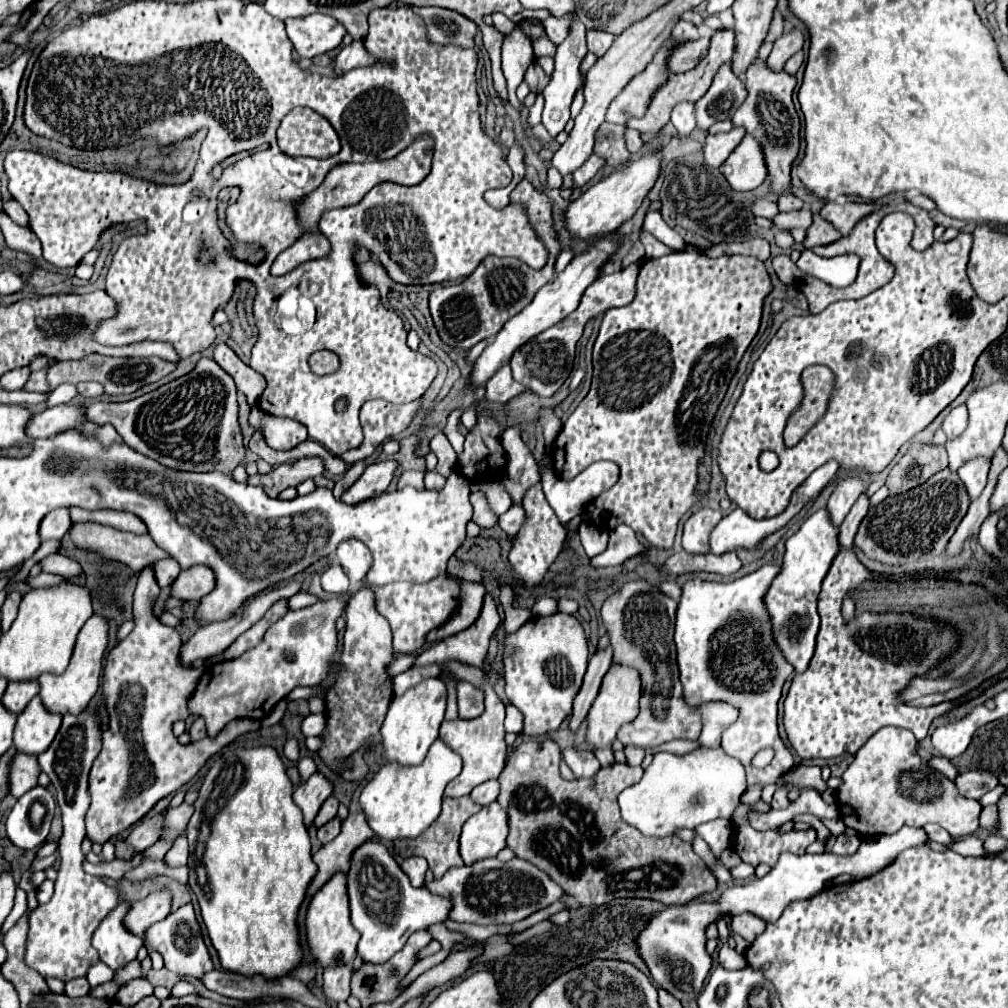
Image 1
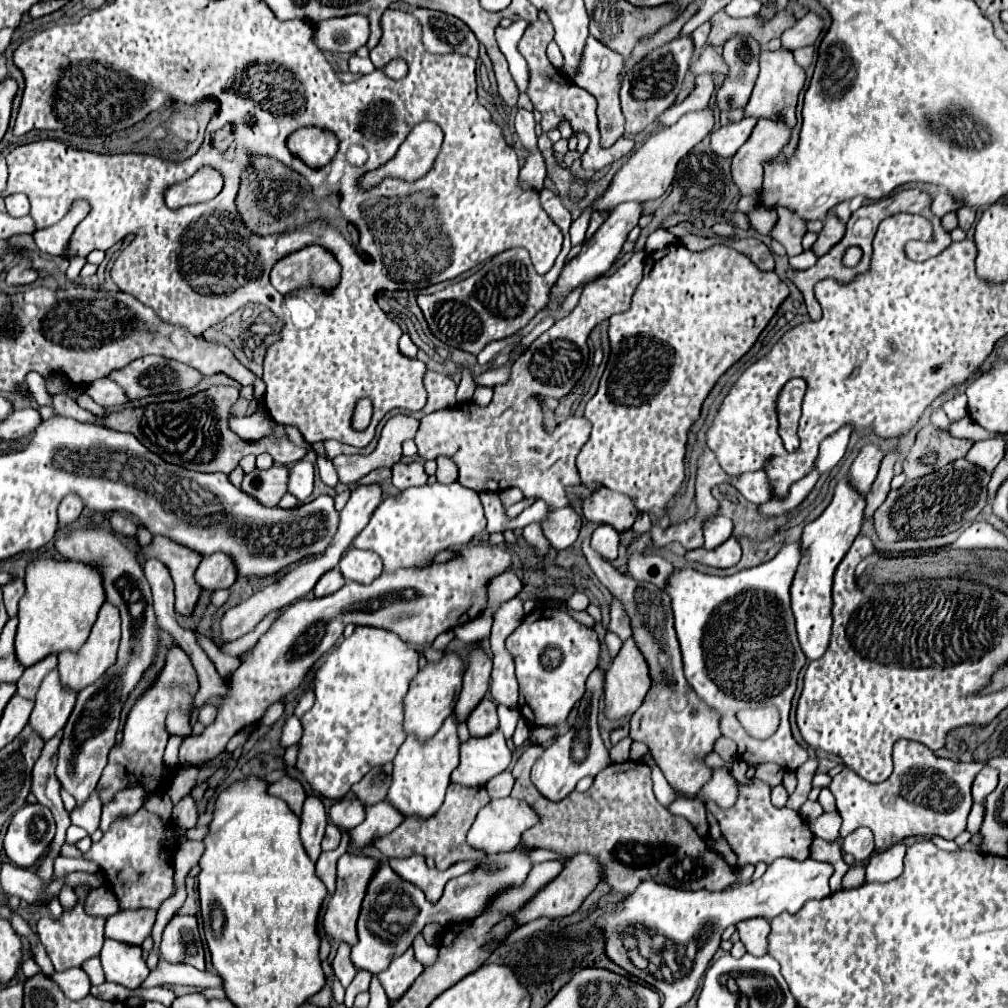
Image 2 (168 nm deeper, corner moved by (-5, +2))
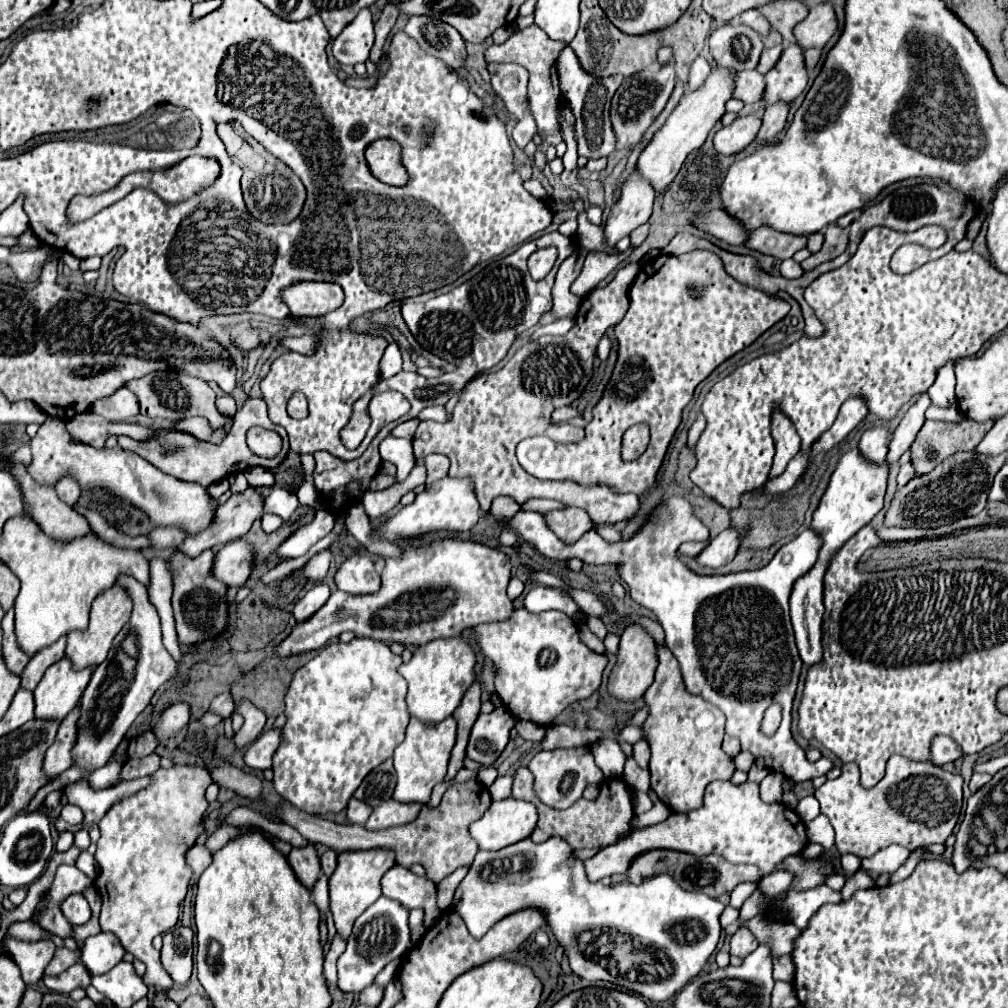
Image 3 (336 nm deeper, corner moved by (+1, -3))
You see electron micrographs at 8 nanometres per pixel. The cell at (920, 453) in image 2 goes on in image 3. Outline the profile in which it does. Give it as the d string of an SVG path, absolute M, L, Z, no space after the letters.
M968 418L958 424L926 420L912 444L912 464L916 474L932 472L936 464L960 450L974 450L992 424L992 420L988 420L988 424L976 424Z

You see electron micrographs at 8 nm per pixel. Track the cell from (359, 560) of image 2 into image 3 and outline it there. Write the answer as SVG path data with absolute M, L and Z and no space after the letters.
M358 554L338 568L336 572L336 586L342 592L348 592L352 596L360 594L374 594L380 588L380 574L376 572L376 566L370 556Z

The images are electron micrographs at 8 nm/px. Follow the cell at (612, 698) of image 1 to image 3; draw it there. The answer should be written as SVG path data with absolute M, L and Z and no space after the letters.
M628 624L620 636L620 650L618 650L618 662L610 674L608 680L608 692L620 700L636 700L640 698L648 686L654 680L654 672L656 672L656 642L650 636L650 632L646 628L642 628L640 624Z

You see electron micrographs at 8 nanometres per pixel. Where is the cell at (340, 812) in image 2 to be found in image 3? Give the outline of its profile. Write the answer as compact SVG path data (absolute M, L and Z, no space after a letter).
M352 798L350 804L348 804L348 808L346 808L346 812L348 812L348 820L350 820L352 824L364 824L364 822L370 818L372 808L370 808L368 804Z

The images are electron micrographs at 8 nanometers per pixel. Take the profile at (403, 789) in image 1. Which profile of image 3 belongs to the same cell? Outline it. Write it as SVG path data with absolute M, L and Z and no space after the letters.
M448 716L440 724L420 724L420 720L410 720L404 742L394 750L394 768L398 774L398 784L394 790L394 800L398 802L428 802L432 788L444 780L448 758L456 740L456 720Z

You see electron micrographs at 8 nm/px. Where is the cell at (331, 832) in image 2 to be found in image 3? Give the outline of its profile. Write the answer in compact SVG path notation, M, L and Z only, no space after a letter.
M326 850L324 854L322 854L322 858L320 858L320 862L322 862L322 872L330 878L332 876L332 872L336 870L336 858L338 858L338 852L336 850Z

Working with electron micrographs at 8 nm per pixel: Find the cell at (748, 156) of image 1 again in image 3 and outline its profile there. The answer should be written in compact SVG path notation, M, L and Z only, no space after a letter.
M784 102L770 104L766 108L764 118L762 118L762 128L760 128L758 138L766 138L766 140L776 138L784 130L784 126L786 126L788 110L790 110L790 104L784 104Z

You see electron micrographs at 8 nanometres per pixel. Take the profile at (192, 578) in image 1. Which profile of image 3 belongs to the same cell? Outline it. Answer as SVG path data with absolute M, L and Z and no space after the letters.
M244 540L228 542L222 550L218 550L212 574L228 586L244 586L250 578L254 562L254 548Z

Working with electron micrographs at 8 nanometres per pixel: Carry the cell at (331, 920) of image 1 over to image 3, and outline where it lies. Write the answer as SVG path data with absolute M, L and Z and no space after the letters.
M372 848L372 850L352 850L352 852L340 852L338 854L338 866L336 872L330 878L330 910L334 916L336 930L342 938L348 938L352 934L354 920L370 906L374 904L382 892L380 892L380 880L382 876L396 864L396 856L392 850L386 848Z

